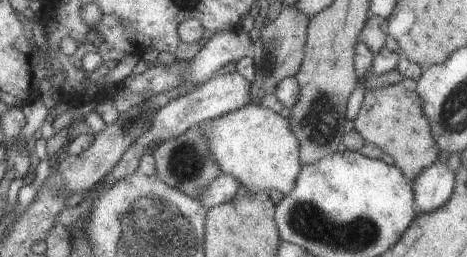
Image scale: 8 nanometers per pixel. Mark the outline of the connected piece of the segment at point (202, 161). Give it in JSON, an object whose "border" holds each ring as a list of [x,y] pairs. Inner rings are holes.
{"border":[[[200,124],[192,126],[177,138],[171,138],[171,140],[159,144],[159,148],[156,148],[153,154],[155,155],[158,177],[167,186],[176,188],[198,201],[201,200],[201,190],[205,186],[209,186],[222,173],[215,158],[211,156],[209,140],[203,136],[203,126]]]}

